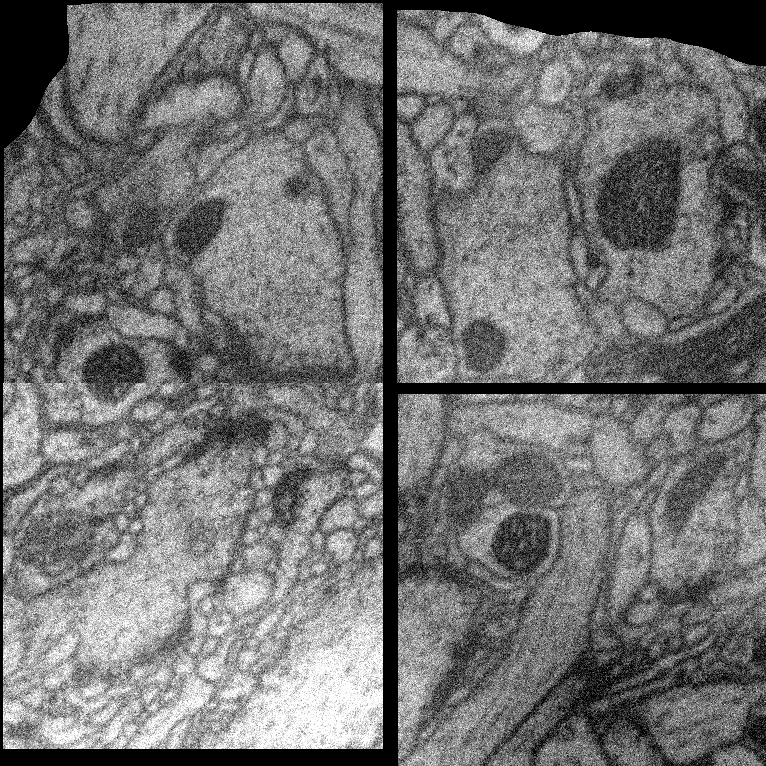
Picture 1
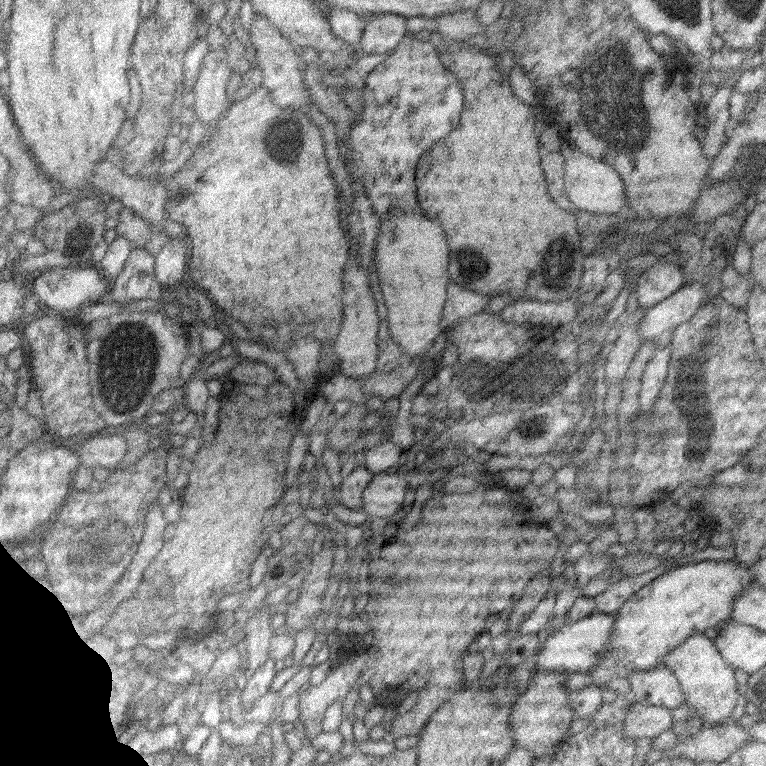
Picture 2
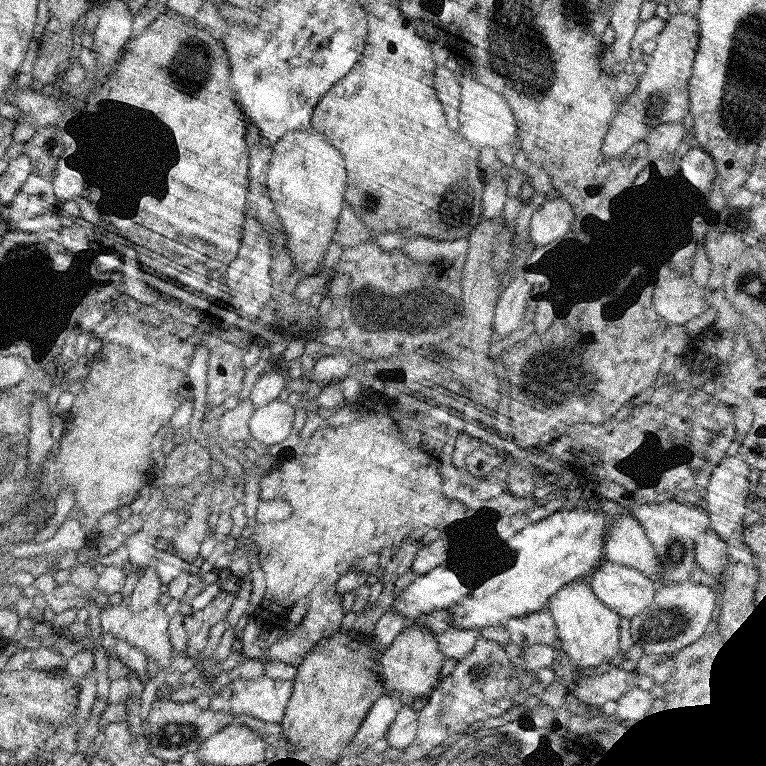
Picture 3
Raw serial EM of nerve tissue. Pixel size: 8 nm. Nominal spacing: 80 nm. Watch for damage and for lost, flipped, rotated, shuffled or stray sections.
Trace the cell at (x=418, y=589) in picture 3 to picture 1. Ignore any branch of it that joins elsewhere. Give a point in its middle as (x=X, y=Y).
(x=571, y=761)

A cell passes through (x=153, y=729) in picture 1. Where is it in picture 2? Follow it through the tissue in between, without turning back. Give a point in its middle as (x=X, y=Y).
(x=259, y=631)

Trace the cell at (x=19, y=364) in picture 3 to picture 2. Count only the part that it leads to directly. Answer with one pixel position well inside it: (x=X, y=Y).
(x=109, y=451)

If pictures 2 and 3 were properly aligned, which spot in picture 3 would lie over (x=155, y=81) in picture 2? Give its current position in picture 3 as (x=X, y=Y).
(x=60, y=1)

